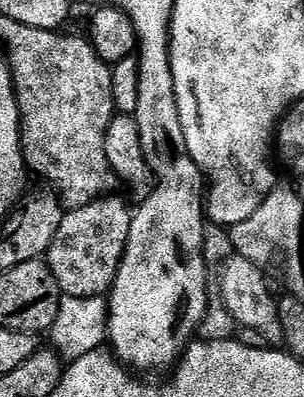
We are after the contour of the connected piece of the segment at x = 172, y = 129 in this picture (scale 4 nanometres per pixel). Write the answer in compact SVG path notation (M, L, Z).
M140 61L135 79L135 113L133 117L137 124L137 132L141 136L141 152L145 152L147 169L150 177L153 179L153 185L150 187L150 190L152 189L151 195L140 204L139 210L137 206L137 209L134 211L129 240L123 253L123 262L119 266L115 282L111 285L109 291L109 301L107 303L107 338L109 339L109 346L112 346L110 349L113 351L114 357L118 358L124 366L132 371L139 372L138 370L163 370L166 366L168 368L174 367L178 363L183 351L187 349L189 343L196 337L199 326L202 324L203 317L207 312L209 269L203 260L202 238L202 228L205 223L205 216L203 216L203 210L205 211L205 179L202 170L200 170L198 164L193 160L193 156L185 144L185 132L181 128L181 116L177 112L177 96L175 95L173 68L170 61Z

